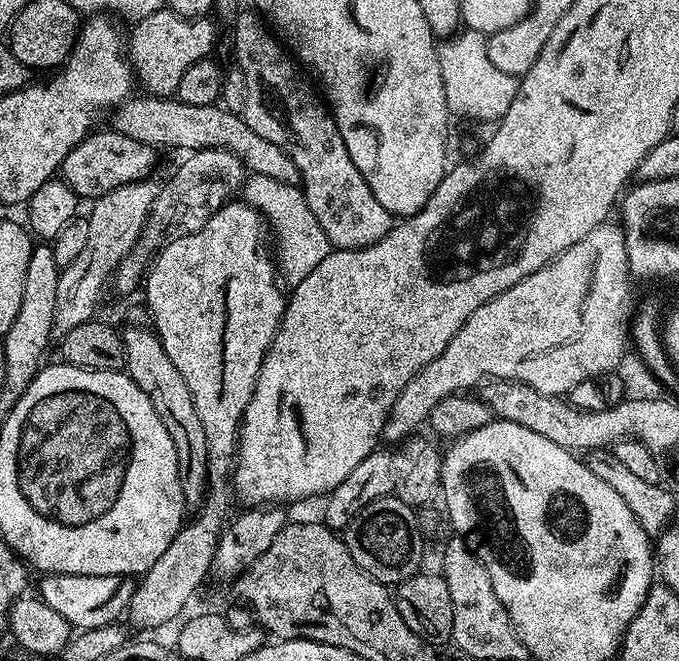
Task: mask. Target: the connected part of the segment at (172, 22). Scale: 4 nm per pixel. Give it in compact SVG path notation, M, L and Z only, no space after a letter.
M161 10L131 25L132 37L126 40L126 55L134 69L135 79L145 88L145 93L153 97L168 98L175 93L182 74L194 66L194 62L205 59L216 42L216 28L211 19L188 20L173 12Z

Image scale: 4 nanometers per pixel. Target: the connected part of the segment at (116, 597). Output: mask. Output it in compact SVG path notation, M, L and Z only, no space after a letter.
M44 574L39 577L40 592L38 598L62 614L73 629L83 630L115 624L125 615L128 600L132 597L132 588L122 582L121 577L106 574Z

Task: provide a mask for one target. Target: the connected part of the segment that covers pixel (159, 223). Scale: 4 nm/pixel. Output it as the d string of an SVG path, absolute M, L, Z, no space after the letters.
M224 148L202 149L185 155L176 173L161 187L152 211L157 232L163 238L192 236L200 232L212 215L233 199L244 180L245 161L233 151Z

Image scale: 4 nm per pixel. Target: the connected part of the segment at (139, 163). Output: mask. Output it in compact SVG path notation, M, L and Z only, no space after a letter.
M111 130L100 131L93 131L91 136L78 142L78 146L74 146L74 150L70 150L70 154L66 154L66 158L60 164L59 175L64 183L76 192L77 197L84 199L85 196L85 201L88 202L118 186L145 179L151 173L148 171L155 166L158 154L155 147L128 138L125 134Z

